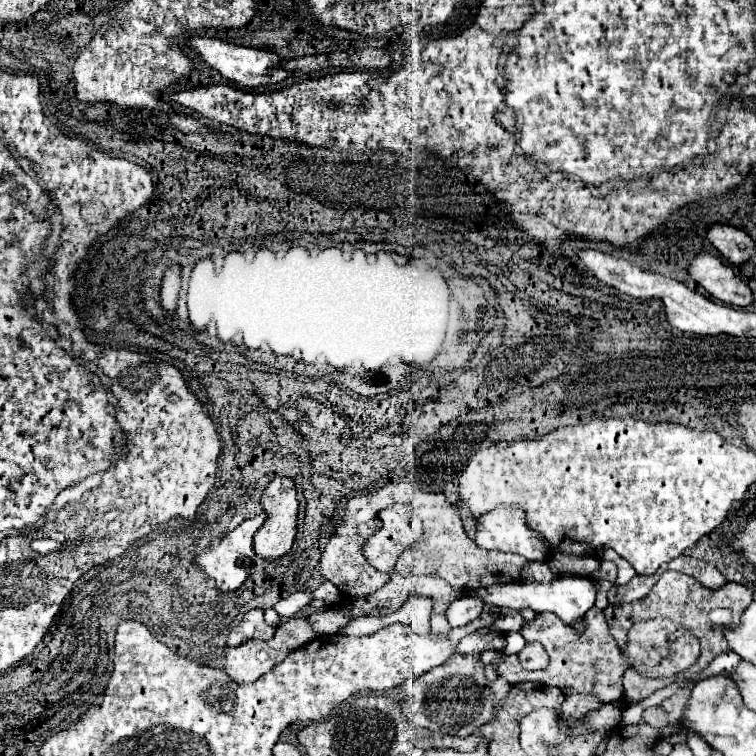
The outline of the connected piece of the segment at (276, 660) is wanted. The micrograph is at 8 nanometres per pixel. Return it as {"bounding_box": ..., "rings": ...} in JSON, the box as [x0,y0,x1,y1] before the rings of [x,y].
{"bounding_box":[226,616,316,684],"rings":[[[294,616],[288,620],[282,620],[276,628],[276,634],[272,640],[262,642],[262,640],[248,640],[248,644],[242,644],[238,648],[228,648],[226,652],[226,674],[238,682],[238,684],[250,684],[256,682],[262,674],[266,674],[270,668],[280,664],[292,650],[306,646],[310,640],[314,640],[316,634],[310,632],[310,624],[304,616]]]}

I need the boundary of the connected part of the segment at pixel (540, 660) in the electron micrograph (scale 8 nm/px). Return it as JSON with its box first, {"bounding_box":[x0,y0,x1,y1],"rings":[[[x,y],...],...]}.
{"bounding_box":[520,642,548,670],"rings":[[[534,642],[534,644],[524,646],[524,650],[520,652],[520,662],[528,670],[540,670],[540,668],[548,666],[548,656],[546,656],[546,650],[542,648],[542,644]]]}

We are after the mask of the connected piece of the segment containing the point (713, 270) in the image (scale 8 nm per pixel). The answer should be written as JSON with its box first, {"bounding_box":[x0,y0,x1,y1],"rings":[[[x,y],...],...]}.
{"bounding_box":[688,254,754,306],"rings":[[[698,254],[688,268],[690,276],[716,300],[732,306],[750,306],[754,302],[752,290],[744,284],[730,266],[722,264],[710,254]]]}

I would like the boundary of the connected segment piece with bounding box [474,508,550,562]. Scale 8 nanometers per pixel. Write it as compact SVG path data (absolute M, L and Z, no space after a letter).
M494 508L482 516L478 534L474 540L480 548L496 548L502 552L514 552L526 560L546 560L548 548L540 536L534 536L522 520L522 512L516 508Z

